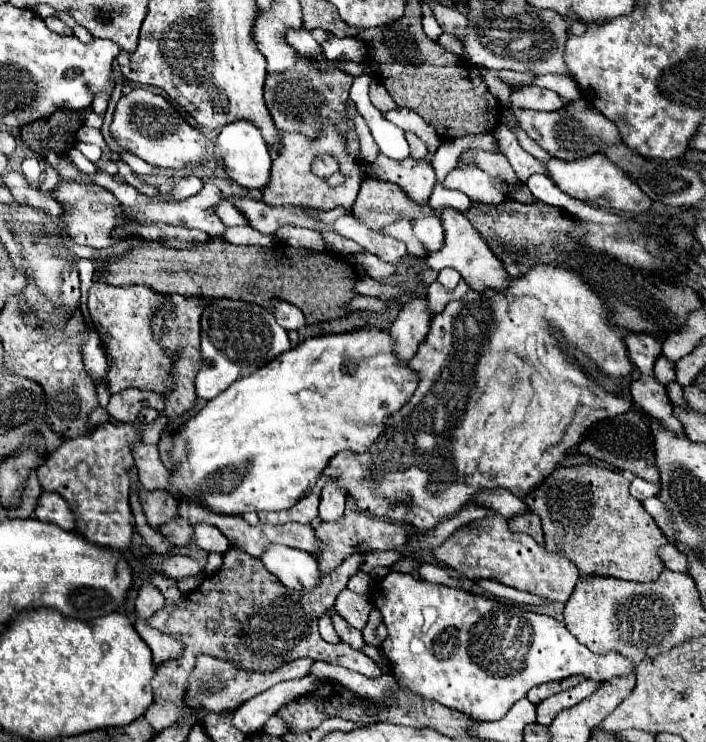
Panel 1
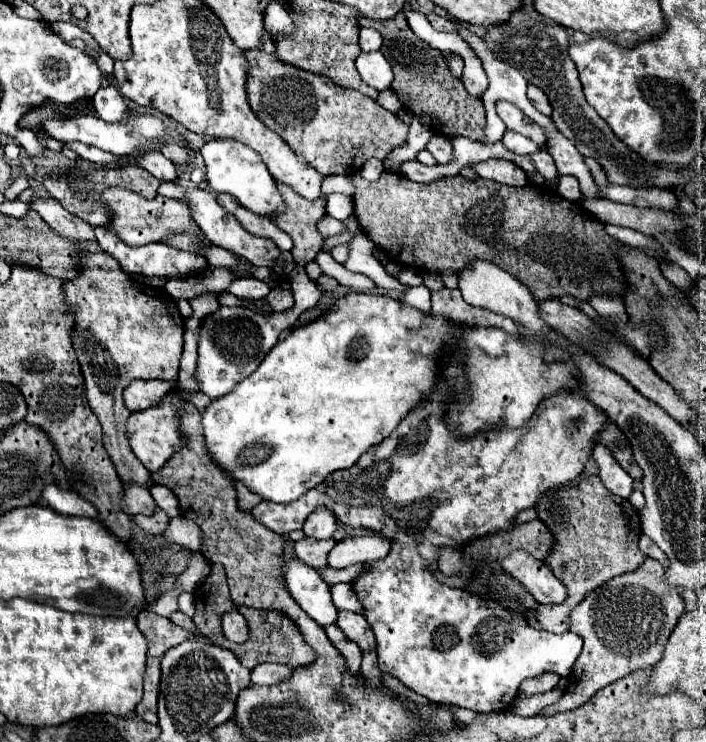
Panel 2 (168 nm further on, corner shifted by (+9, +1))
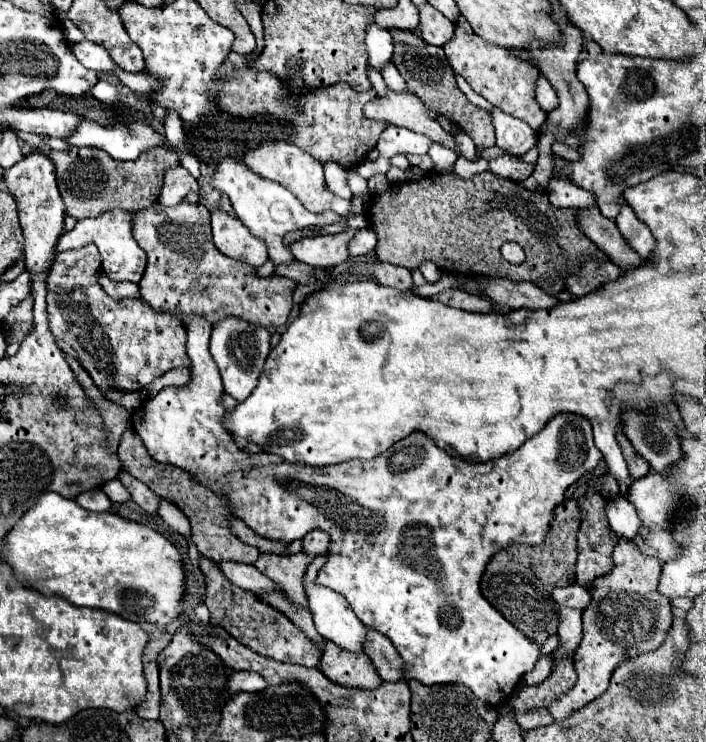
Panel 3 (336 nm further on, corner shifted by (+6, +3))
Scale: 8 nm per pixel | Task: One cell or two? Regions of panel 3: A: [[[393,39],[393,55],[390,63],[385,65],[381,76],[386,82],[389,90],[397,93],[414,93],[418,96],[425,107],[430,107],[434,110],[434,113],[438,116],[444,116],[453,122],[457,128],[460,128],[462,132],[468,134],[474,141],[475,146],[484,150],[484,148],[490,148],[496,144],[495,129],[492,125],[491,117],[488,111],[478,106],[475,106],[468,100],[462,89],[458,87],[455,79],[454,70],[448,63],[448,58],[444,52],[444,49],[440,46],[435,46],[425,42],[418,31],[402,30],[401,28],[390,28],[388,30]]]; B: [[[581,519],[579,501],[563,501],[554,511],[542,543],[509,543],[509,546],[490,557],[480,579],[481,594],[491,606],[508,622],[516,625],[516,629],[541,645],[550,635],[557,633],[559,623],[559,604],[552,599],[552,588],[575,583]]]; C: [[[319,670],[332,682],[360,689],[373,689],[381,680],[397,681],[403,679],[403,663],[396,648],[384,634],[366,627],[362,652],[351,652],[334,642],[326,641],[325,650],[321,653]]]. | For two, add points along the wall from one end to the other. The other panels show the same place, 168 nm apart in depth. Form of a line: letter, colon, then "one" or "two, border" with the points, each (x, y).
A: two, border (391, 61), (391, 64), (401, 75), (411, 92)
B: one
C: two, border (363, 651), (372, 665), (381, 679)

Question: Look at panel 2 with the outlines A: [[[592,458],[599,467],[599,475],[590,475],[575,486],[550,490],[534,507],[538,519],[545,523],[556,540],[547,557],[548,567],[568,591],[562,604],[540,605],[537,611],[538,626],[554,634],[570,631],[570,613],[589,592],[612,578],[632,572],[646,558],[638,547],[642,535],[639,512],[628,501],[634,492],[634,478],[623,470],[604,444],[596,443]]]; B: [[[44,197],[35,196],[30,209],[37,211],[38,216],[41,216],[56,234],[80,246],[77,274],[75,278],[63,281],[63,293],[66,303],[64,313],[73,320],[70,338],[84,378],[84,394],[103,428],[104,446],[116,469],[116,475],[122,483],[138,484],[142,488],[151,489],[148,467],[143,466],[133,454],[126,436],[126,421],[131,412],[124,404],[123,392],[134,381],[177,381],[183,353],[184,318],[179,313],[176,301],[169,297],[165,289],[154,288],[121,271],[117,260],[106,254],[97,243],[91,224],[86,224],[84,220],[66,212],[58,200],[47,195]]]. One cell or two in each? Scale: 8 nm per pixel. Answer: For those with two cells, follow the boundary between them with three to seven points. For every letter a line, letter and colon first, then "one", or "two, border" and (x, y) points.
A: two, border (599, 475), (600, 481), (610, 491), (627, 499)
B: one

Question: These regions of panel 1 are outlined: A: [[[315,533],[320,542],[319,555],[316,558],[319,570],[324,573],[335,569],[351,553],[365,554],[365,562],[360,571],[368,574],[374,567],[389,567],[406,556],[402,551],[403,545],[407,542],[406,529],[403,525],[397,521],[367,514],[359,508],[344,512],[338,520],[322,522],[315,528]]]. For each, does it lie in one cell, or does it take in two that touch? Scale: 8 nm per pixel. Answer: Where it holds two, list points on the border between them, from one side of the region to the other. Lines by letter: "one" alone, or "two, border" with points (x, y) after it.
A: two, border (401, 550), (394, 548), (391, 550), (373, 550), (365, 554)

